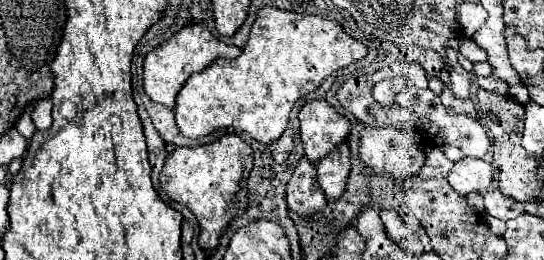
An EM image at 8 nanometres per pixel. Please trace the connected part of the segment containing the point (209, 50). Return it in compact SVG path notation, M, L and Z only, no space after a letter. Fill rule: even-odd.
M188 23L178 33L174 33L168 41L164 41L162 45L158 45L156 49L152 49L146 55L146 59L144 59L144 91L152 101L158 101L172 109L178 91L182 89L182 85L186 83L186 79L192 73L202 71L218 57L234 59L240 53L242 53L240 47L226 45L224 41L214 37L204 23Z

